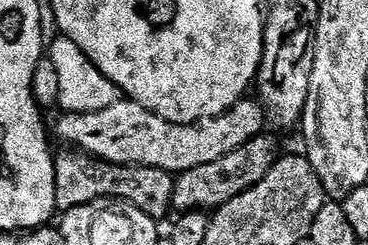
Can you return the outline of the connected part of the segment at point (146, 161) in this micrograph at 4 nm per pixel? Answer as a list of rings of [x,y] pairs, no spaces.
[[[120,99],[113,103],[113,107],[105,107],[105,111],[63,113],[60,118],[53,125],[53,133],[64,141],[64,146],[83,150],[89,156],[110,164],[144,165],[174,175],[193,171],[193,167],[205,167],[205,163],[217,163],[217,159],[225,159],[225,155],[240,149],[249,143],[249,139],[260,136],[268,124],[262,104],[255,99],[238,101],[219,117],[201,121],[197,125],[169,123],[130,99]]]

